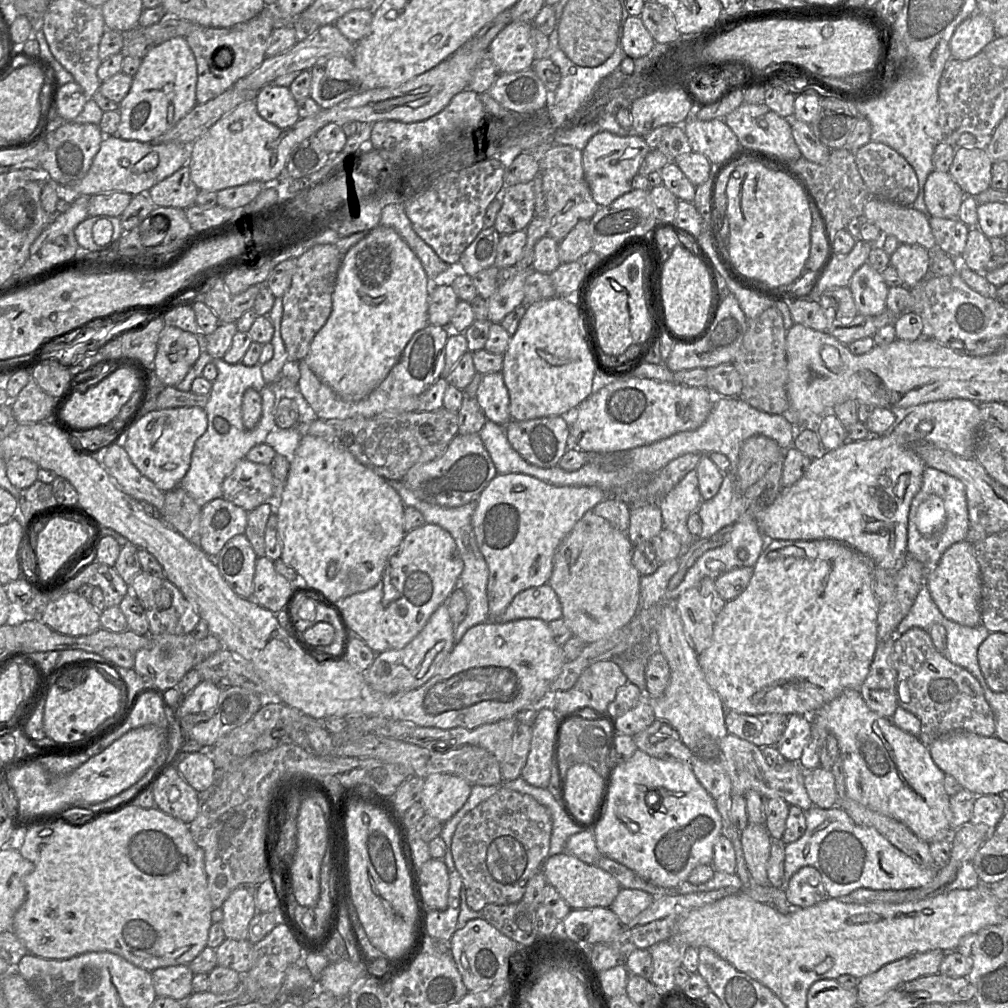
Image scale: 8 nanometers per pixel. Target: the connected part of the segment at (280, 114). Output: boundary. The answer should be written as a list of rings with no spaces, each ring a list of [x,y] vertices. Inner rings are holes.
[[[266,84],[259,90],[255,102],[259,115],[278,128],[289,128],[299,120],[297,101],[289,87]]]

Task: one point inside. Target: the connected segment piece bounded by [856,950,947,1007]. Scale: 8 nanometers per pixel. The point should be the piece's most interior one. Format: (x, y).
(872, 988)

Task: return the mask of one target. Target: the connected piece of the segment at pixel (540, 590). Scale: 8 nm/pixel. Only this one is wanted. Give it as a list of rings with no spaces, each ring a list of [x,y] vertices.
[[[548,584],[531,587],[518,593],[506,610],[494,622],[509,622],[519,619],[541,619],[547,623],[562,618],[562,605]]]

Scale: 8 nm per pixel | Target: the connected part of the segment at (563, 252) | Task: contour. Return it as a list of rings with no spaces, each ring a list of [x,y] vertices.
[[[581,220],[558,245],[560,264],[578,261],[592,250],[591,222]]]

